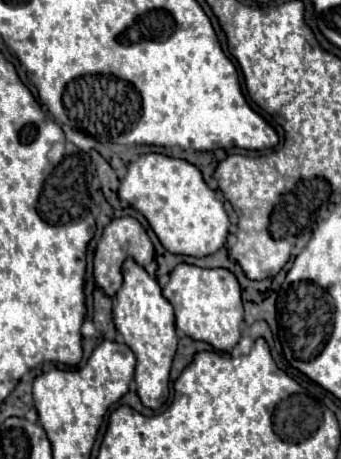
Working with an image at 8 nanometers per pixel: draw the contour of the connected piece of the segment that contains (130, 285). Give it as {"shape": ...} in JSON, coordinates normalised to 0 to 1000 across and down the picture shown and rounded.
{"shape":[[[372,562],[361,575],[361,623],[337,641],[337,710],[361,728],[367,749],[402,780],[396,832],[402,858],[431,889],[466,889],[496,867],[496,810],[519,763],[519,723],[507,667],[472,645],[472,627],[396,566]]]}

